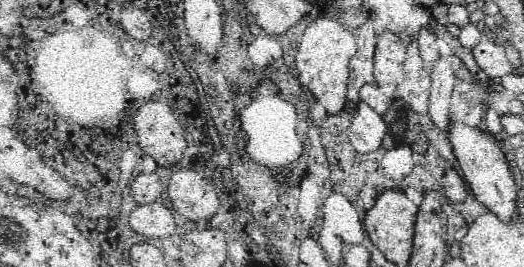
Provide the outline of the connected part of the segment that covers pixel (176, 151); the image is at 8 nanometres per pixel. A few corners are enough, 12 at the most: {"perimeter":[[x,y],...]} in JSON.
{"perimeter":[[147,100],[133,124],[143,152],[175,166],[187,140],[167,102]]}

